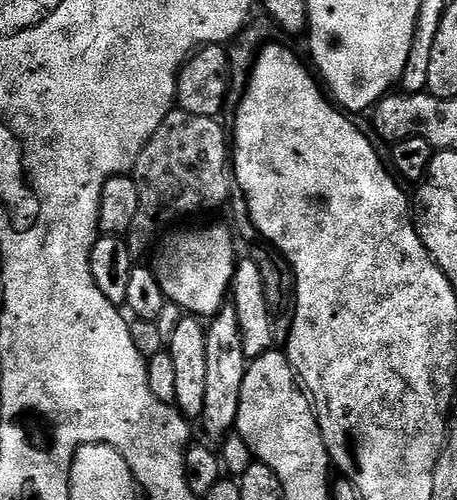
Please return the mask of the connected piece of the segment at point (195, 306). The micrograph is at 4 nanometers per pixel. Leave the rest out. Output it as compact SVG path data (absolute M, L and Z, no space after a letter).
M196 227L193 231L178 232L161 249L154 270L167 302L177 303L181 312L189 316L211 317L225 306L229 298L237 262L236 243L226 228Z

